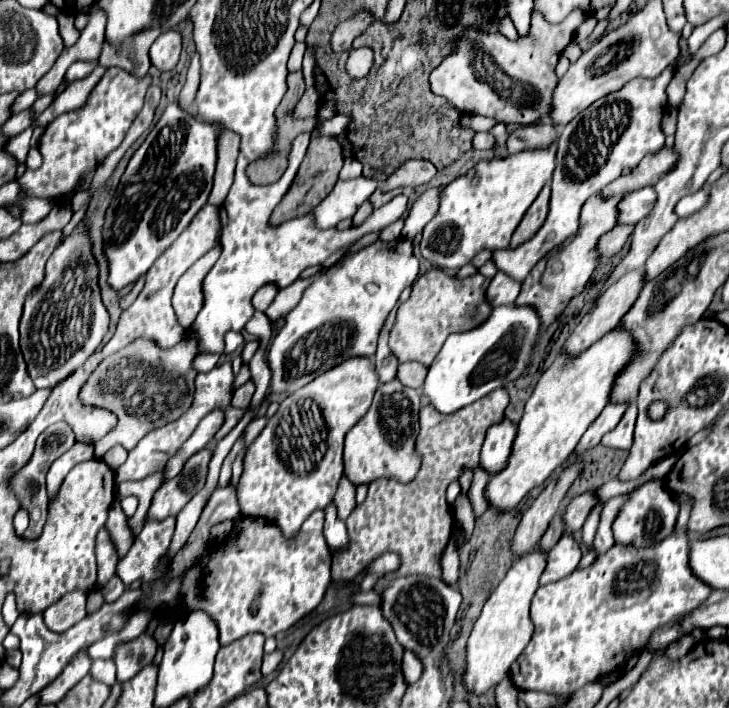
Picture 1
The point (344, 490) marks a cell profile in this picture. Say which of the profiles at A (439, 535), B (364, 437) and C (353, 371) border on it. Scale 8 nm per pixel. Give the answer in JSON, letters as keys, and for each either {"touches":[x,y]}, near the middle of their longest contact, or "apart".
{"A":{"touches":[350,513]},"B":{"touches":[349,480]},"C":{"touches":[336,488]}}

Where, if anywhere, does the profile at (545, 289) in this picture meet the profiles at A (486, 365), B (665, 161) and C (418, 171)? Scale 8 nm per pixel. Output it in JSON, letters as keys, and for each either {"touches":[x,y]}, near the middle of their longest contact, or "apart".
{"A":{"touches":[535,315]},"B":{"touches":[611,195]},"C":"apart"}

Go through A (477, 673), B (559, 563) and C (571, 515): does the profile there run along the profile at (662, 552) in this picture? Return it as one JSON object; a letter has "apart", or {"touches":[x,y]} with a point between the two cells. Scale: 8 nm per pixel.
{"A":{"touches":[532,622]},"B":{"touches":[559,579]},"C":"apart"}

